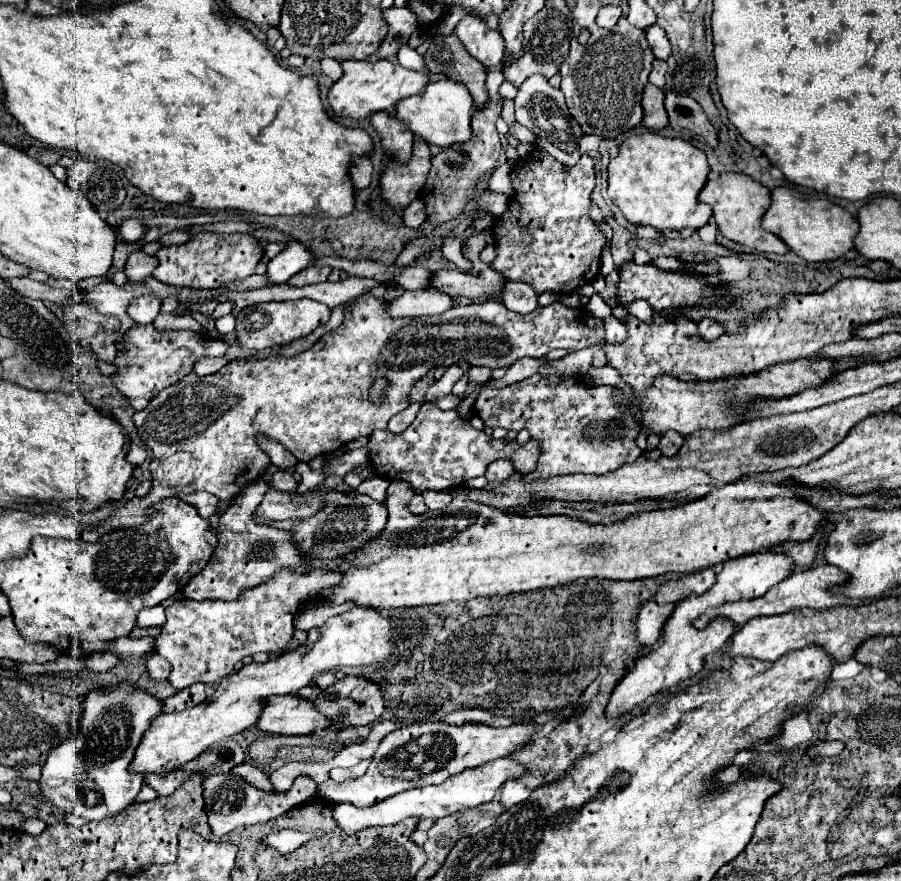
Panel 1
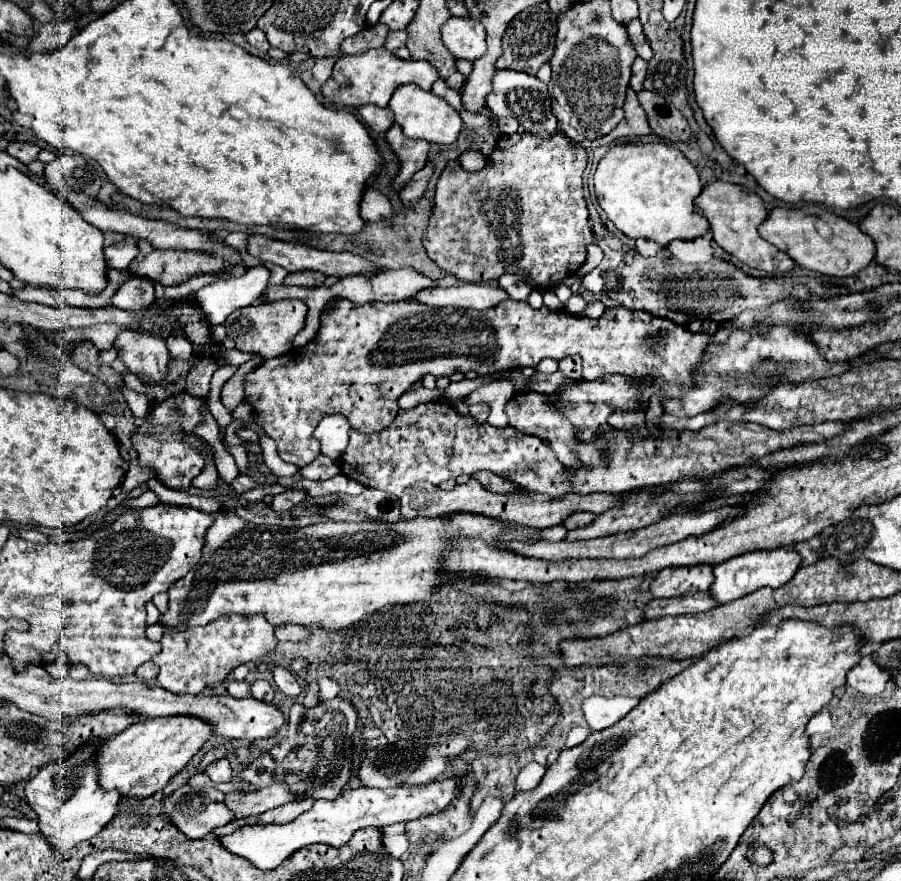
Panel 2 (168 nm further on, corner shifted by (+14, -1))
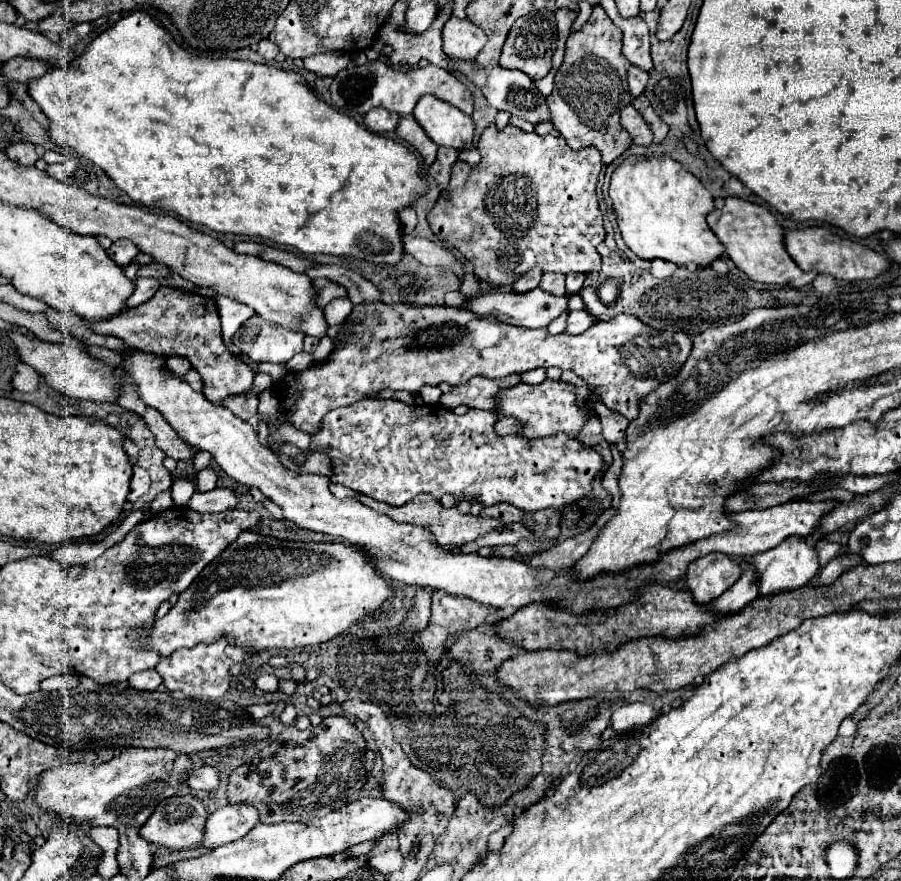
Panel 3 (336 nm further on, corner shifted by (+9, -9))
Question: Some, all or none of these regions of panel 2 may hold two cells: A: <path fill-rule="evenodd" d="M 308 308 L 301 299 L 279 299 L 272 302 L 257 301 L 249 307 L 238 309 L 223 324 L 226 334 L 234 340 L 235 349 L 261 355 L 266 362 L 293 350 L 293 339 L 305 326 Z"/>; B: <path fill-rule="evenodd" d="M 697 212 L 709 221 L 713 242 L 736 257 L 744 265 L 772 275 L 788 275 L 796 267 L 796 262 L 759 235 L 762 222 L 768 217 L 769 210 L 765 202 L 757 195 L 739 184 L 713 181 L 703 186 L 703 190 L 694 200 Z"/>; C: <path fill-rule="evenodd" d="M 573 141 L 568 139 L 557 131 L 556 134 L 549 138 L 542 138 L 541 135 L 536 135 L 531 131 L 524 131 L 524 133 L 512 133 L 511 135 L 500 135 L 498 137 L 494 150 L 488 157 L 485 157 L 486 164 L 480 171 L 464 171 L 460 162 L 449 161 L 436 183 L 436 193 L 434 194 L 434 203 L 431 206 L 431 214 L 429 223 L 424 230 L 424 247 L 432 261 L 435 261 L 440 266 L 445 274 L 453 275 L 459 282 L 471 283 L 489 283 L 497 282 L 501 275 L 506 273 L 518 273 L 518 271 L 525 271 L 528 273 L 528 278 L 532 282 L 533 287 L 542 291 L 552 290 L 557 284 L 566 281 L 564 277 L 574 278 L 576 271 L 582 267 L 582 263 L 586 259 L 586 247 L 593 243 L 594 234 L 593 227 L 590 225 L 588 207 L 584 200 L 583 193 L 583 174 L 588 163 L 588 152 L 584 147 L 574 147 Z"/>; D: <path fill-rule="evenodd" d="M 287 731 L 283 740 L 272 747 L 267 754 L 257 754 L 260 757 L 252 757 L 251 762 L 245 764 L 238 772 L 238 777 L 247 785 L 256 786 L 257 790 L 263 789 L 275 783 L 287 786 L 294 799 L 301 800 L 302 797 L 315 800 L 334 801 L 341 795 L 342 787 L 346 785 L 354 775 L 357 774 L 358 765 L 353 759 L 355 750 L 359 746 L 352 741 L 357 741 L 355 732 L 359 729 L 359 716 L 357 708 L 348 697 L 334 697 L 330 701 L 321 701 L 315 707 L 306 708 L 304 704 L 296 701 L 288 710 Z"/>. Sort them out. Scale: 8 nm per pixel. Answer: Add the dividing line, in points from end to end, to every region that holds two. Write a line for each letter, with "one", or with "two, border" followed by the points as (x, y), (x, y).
A: one
B: one
C: one
D: one

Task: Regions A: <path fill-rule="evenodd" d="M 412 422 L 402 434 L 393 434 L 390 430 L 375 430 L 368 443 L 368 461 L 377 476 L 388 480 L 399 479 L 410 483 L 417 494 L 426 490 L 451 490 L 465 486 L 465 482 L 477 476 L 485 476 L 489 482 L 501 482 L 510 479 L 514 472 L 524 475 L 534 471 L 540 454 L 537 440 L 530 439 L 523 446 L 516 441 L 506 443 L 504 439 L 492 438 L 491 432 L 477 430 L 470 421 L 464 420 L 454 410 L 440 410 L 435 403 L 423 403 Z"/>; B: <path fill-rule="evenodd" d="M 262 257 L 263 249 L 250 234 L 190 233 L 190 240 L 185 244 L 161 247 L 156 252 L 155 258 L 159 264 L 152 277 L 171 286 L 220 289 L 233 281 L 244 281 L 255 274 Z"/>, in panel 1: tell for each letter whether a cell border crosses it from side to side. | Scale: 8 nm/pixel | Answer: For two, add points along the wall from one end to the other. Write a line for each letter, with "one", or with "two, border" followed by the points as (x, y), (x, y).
A: two, border (515, 471), (509, 459), (501, 458), (492, 461), (485, 468), (484, 475)
B: one

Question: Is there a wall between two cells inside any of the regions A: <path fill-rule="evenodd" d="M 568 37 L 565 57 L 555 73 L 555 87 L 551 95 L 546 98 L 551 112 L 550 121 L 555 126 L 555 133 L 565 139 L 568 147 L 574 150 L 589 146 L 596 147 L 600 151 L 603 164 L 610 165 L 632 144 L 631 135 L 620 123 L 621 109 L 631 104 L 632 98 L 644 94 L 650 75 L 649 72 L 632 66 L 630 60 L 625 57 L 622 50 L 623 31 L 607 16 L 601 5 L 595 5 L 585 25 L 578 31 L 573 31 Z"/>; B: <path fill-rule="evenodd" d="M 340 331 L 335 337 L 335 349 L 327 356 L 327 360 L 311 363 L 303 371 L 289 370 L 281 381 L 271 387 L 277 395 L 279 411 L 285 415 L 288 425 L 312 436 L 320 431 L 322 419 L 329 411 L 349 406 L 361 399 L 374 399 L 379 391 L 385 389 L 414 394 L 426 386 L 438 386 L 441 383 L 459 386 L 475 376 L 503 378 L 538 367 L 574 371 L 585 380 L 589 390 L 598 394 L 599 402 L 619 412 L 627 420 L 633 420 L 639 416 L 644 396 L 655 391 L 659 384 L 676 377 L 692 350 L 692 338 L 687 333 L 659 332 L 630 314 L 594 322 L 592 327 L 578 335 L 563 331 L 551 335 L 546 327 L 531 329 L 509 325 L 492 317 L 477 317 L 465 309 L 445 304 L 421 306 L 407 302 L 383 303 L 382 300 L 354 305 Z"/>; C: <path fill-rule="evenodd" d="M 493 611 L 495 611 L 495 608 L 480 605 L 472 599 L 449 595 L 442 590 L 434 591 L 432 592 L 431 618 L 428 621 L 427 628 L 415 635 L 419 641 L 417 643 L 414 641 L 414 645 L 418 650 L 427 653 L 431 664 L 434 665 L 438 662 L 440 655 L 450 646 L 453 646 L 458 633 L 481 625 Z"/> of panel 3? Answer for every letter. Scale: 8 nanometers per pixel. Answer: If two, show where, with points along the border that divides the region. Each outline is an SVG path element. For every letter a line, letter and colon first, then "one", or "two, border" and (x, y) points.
A: two, border (632, 66), (627, 71), (626, 77), (628, 90), (632, 97)
B: one
C: one

